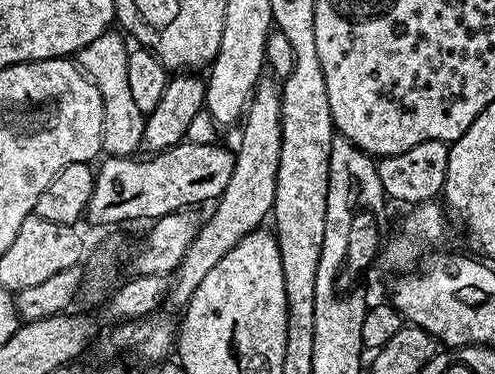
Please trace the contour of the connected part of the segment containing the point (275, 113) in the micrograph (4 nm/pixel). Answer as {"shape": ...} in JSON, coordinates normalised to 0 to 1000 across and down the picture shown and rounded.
{"shape":[[[527,211],[497,294],[493,356],[485,364],[485,396],[475,398],[477,441],[473,465],[457,508],[434,537],[428,580],[406,596],[404,623],[376,668],[372,698],[356,719],[343,749],[335,799],[337,821],[368,829],[392,786],[400,754],[432,722],[463,668],[497,626],[519,618],[525,599],[549,575],[554,508],[562,487],[562,412],[570,401],[570,348],[566,345],[566,241],[556,211]]]}

